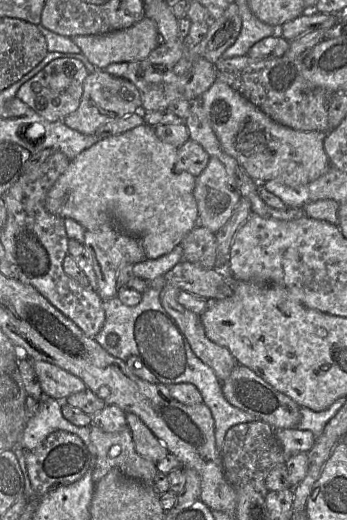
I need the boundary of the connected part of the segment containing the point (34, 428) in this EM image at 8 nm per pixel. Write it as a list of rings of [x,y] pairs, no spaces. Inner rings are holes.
[[[40,398],[22,432],[19,446],[25,451],[36,449],[49,434],[66,431],[79,436],[84,444],[90,445],[90,427],[79,427],[66,420],[62,414],[63,401]]]

